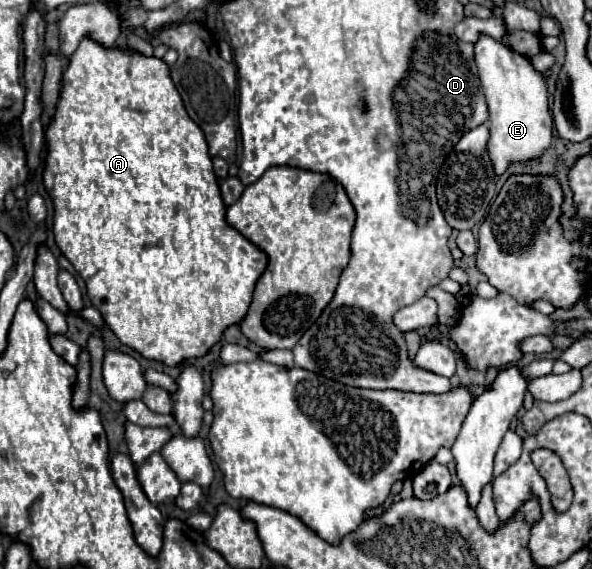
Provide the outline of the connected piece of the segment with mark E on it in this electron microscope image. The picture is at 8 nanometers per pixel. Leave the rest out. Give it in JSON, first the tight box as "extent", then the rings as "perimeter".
{"extent":[474,35,552,173],"perimeter":[[[490,35],[478,37],[474,43],[474,59],[490,109],[488,153],[494,169],[502,173],[512,161],[528,161],[542,155],[552,141],[552,115],[542,73],[532,67],[532,61],[526,55],[520,55]]]}

